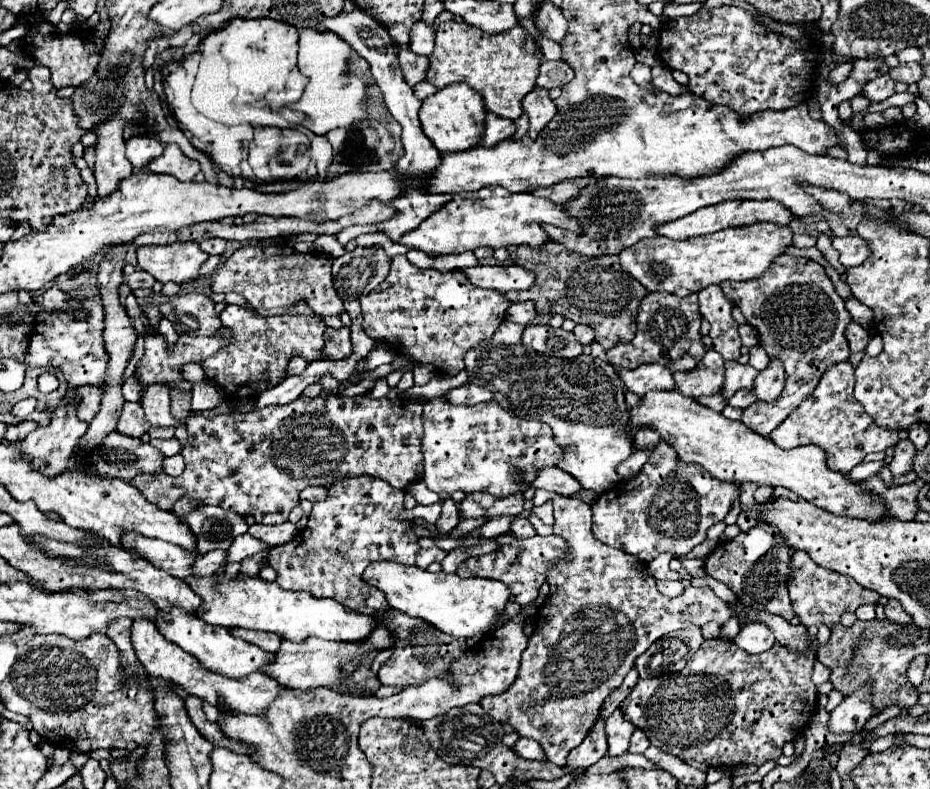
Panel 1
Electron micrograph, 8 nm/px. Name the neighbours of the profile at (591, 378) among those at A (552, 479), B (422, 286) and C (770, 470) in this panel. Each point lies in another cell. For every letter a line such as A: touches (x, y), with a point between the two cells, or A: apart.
A: touches (570, 475)
B: touches (479, 344)
C: touches (628, 420)

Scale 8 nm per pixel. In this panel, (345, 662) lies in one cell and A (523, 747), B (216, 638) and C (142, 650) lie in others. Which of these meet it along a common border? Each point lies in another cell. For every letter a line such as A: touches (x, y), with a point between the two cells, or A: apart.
A: apart
B: touches (270, 663)
C: touches (273, 678)

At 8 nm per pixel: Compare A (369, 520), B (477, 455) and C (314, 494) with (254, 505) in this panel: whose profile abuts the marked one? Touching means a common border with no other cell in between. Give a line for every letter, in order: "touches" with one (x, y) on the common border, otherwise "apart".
A: touches (368, 477)
B: touches (421, 441)
C: touches (310, 486)

